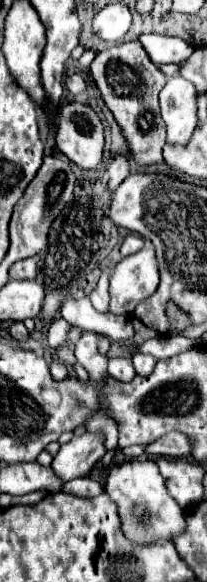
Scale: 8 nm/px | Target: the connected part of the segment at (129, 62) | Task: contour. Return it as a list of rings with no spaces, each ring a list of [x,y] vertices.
[[[129,41],[97,53],[89,73],[121,129],[131,159],[139,165],[159,163],[165,145],[165,123],[161,119],[157,95],[165,85],[165,75],[155,63],[151,63],[143,45],[139,41]]]

